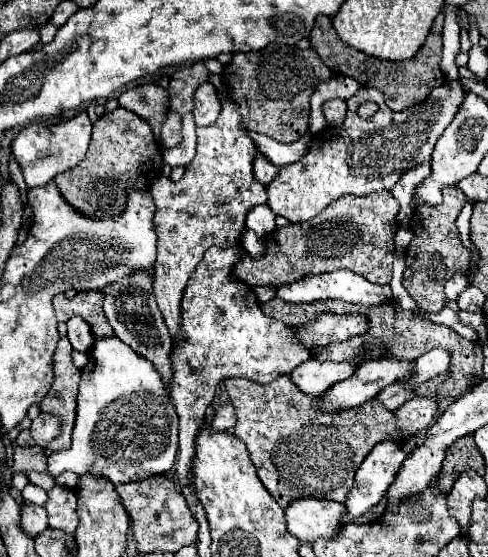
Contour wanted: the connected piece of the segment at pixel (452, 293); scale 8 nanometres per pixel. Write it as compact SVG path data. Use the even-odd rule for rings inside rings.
M453 277L453 279L449 279L449 283L447 283L447 287L445 287L445 297L447 297L447 301L451 301L451 299L457 299L465 289L469 287L469 281L467 281L467 277Z

